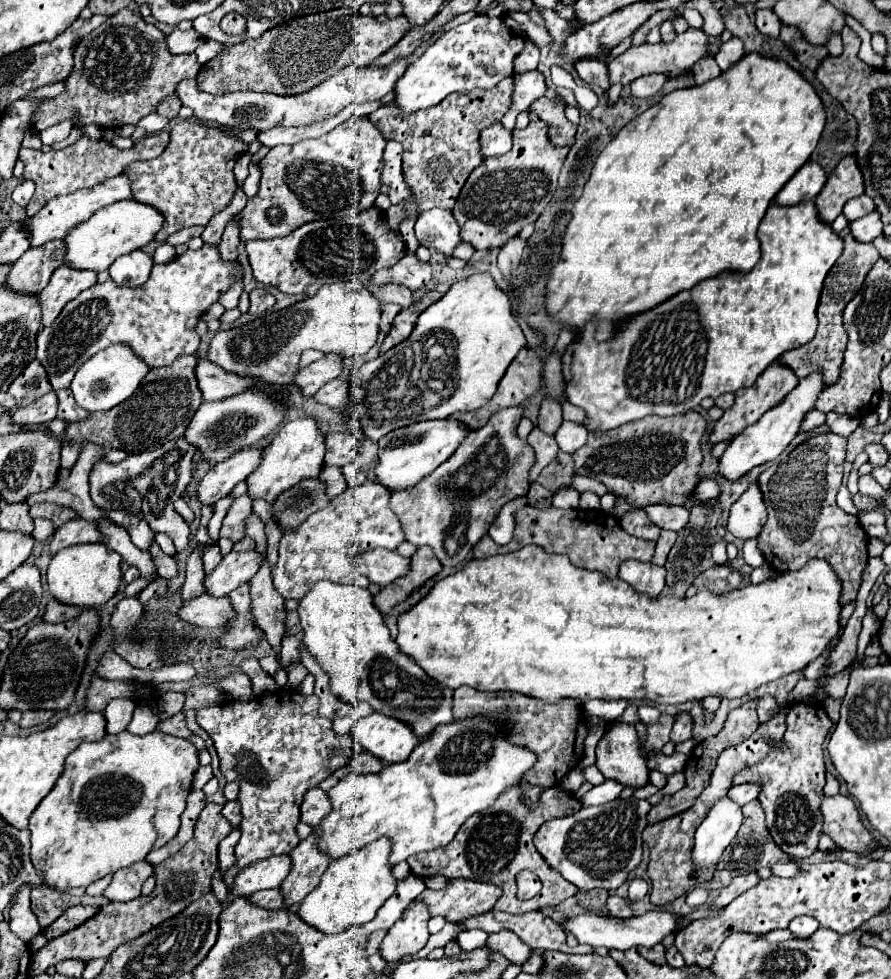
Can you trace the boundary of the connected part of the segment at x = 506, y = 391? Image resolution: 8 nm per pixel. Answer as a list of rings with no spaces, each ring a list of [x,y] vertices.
[[[521,348],[515,360],[511,362],[511,366],[507,368],[505,376],[501,378],[493,398],[483,408],[475,412],[463,412],[463,414],[457,412],[449,420],[461,422],[469,430],[481,428],[497,410],[519,406],[525,398],[535,394],[539,390],[539,372],[541,372],[541,364],[537,354],[531,348]]]

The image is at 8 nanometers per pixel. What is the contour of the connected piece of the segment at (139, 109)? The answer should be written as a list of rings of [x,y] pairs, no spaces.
[[[125,8],[79,40],[75,66],[65,80],[65,90],[55,98],[43,100],[32,115],[32,129],[41,132],[67,118],[81,126],[97,124],[105,130],[125,124],[137,126],[143,116],[157,110],[157,104],[167,94],[175,92],[179,82],[195,78],[199,68],[197,58],[169,54],[165,36],[153,24],[133,14],[131,8]]]

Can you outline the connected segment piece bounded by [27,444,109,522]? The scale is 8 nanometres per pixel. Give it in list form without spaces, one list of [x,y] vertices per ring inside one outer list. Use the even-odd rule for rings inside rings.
[[[81,444],[83,452],[77,460],[77,464],[73,466],[69,478],[59,478],[57,484],[49,490],[49,492],[41,492],[41,494],[31,494],[27,498],[27,504],[35,504],[35,502],[53,502],[65,508],[75,508],[75,512],[91,522],[99,522],[99,520],[109,520],[109,516],[99,510],[91,496],[89,496],[89,470],[93,466],[95,460],[99,460],[103,456],[103,448],[95,446],[95,444]]]

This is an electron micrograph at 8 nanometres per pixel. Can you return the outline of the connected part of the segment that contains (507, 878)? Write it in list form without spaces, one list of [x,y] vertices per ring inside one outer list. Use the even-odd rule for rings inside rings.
[[[519,786],[509,788],[509,792],[503,792],[487,810],[473,814],[459,828],[453,842],[447,844],[445,848],[413,854],[407,860],[411,874],[415,874],[423,880],[431,878],[435,874],[441,874],[445,878],[471,878],[471,880],[479,880],[479,882],[491,882],[491,884],[503,888],[503,896],[497,900],[493,910],[505,910],[511,914],[523,914],[529,910],[557,906],[565,898],[575,896],[577,888],[571,886],[567,880],[563,880],[559,876],[559,872],[549,868],[547,862],[543,860],[543,856],[537,852],[537,848],[533,846],[533,834],[537,832],[537,828],[541,824],[545,824],[545,820],[569,816],[569,814],[581,810],[581,802],[577,800],[577,796],[573,792],[553,786],[553,788],[545,790],[545,794],[541,796],[541,806],[537,810],[529,810],[519,800],[521,792],[523,792],[523,788],[519,788]],[[521,870],[535,872],[542,883],[539,894],[530,900],[519,900],[515,896],[515,892],[517,892],[515,876]]]

